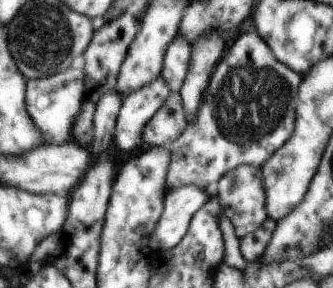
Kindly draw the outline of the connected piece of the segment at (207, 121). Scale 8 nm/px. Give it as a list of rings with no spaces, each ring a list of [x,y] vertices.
[[[258,33],[240,35],[238,43],[234,43],[216,64],[195,119],[187,122],[184,133],[168,146],[171,162],[166,189],[194,184],[210,191],[226,172],[239,165],[260,168],[294,131],[300,83],[302,77],[278,63]]]

